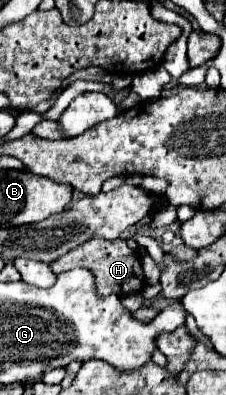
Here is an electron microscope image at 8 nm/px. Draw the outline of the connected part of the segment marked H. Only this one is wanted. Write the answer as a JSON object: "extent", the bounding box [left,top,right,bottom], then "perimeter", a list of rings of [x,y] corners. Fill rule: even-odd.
{"extent":[50,237,146,297],"perimeter":[[[98,237],[98,241],[86,241],[86,243],[78,245],[78,249],[72,249],[64,257],[58,257],[56,261],[52,261],[50,267],[52,267],[54,273],[62,273],[62,271],[68,271],[68,269],[74,269],[74,267],[90,269],[96,277],[98,293],[102,293],[102,295],[116,293],[116,295],[124,297],[128,293],[144,289],[144,285],[146,285],[142,265],[140,265],[140,255],[138,255],[138,251],[134,251],[126,245],[126,239],[106,241],[104,237]]]}

